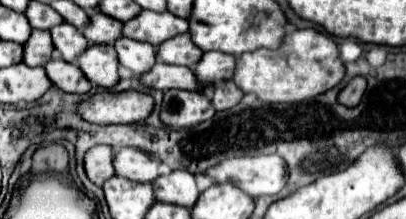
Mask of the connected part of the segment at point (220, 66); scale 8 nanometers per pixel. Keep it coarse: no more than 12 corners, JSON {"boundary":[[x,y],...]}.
{"boundary":[[209,51],[195,65],[203,89],[231,79],[235,57]]}

